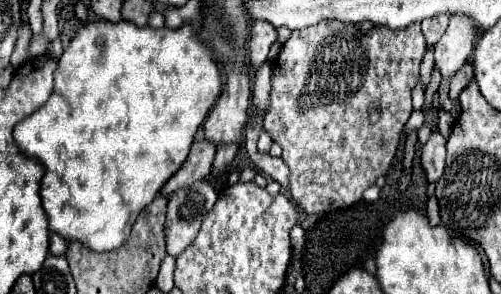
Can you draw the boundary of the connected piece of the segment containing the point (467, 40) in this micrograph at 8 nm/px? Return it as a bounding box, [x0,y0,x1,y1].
[434,16,476,80]

